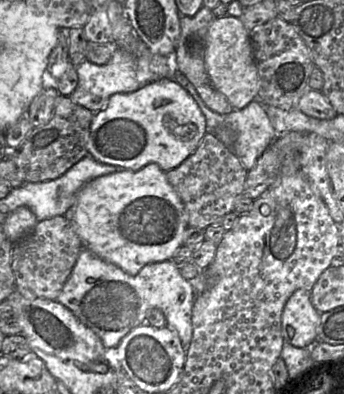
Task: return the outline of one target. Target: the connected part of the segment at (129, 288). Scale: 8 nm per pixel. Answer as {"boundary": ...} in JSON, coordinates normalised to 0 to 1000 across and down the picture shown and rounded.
{"boundary":[[[241,632],[233,640],[227,657],[224,657],[224,662],[221,662],[221,668],[212,678],[212,685],[209,685],[201,706],[189,716],[189,721],[186,721],[172,751],[166,754],[163,764],[177,769],[183,777],[189,777],[206,794],[212,794],[212,799],[238,822],[244,822],[250,830],[265,835],[291,858],[302,881],[308,886],[314,886],[314,883],[340,883],[349,865],[381,838],[422,822],[427,794],[436,784],[445,784],[445,782],[456,782],[474,794],[474,799],[483,810],[483,827],[500,832],[503,838],[509,838],[517,845],[517,853],[523,858],[523,865],[526,865],[526,873],[529,873],[532,881],[547,881],[547,876],[555,865],[555,858],[558,858],[555,807],[558,807],[558,779],[561,779],[564,759],[567,759],[567,736],[564,736],[561,723],[529,703],[529,698],[523,693],[523,683],[517,678],[506,675],[494,662],[430,670],[422,678],[416,678],[410,683],[410,688],[395,701],[378,701],[378,698],[366,695],[360,688],[355,688],[349,680],[337,678],[334,673],[314,668],[314,665],[302,662],[299,657],[288,655],[270,640],[265,640],[262,635]]]}

